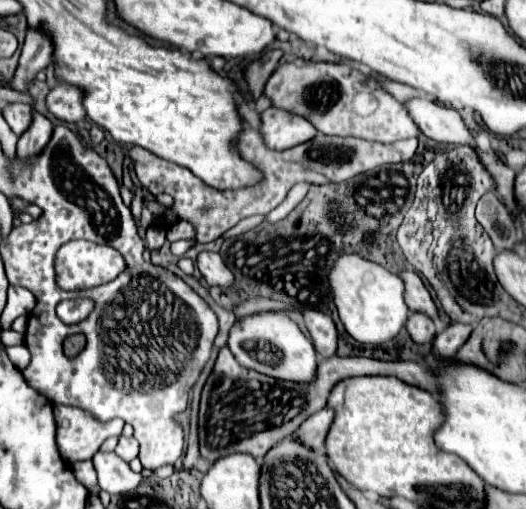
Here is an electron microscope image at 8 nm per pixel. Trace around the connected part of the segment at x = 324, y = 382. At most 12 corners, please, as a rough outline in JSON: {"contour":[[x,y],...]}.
{"contour":[[218,352],[200,398],[200,456],[264,458],[350,376],[438,394],[418,362],[322,358],[276,380]]}

